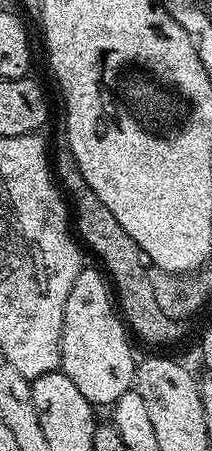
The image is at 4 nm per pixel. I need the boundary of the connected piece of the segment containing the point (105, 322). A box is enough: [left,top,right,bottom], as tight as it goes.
[60,266,136,405]

